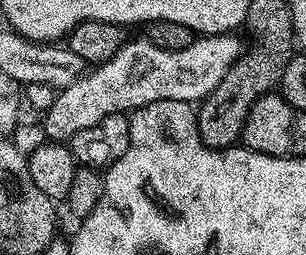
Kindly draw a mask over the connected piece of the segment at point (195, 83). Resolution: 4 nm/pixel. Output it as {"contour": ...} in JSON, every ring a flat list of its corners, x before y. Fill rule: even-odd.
{"contour":[[233,33,203,35,194,38,187,49,174,51,159,49,159,45,145,37,134,43,127,41,111,61,96,64,79,81,56,92,54,103,43,115,45,131,49,134,46,136,53,141,68,141,75,133,99,125,105,117,132,113,160,99,200,104,223,81,227,69,241,58,243,46,237,37]]}

